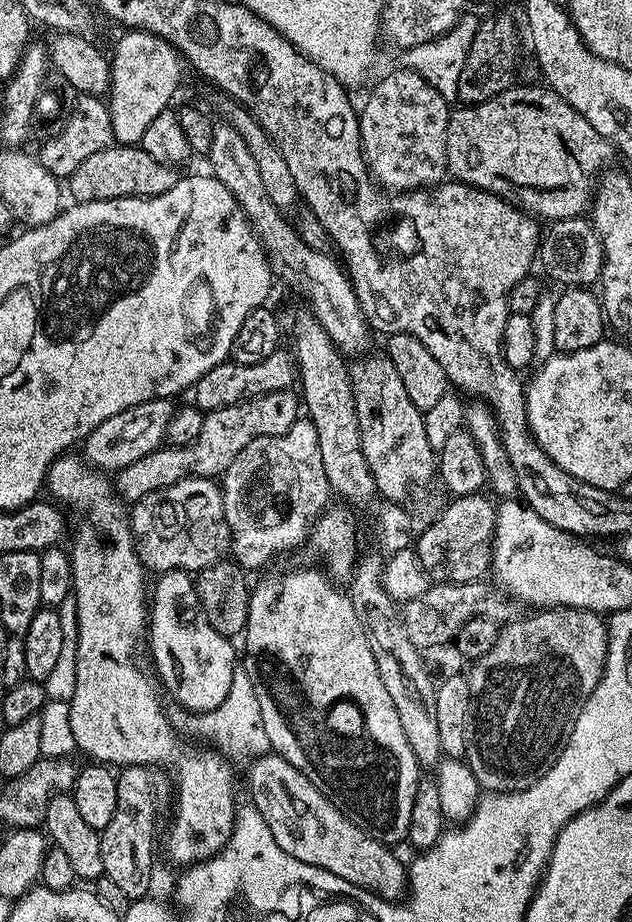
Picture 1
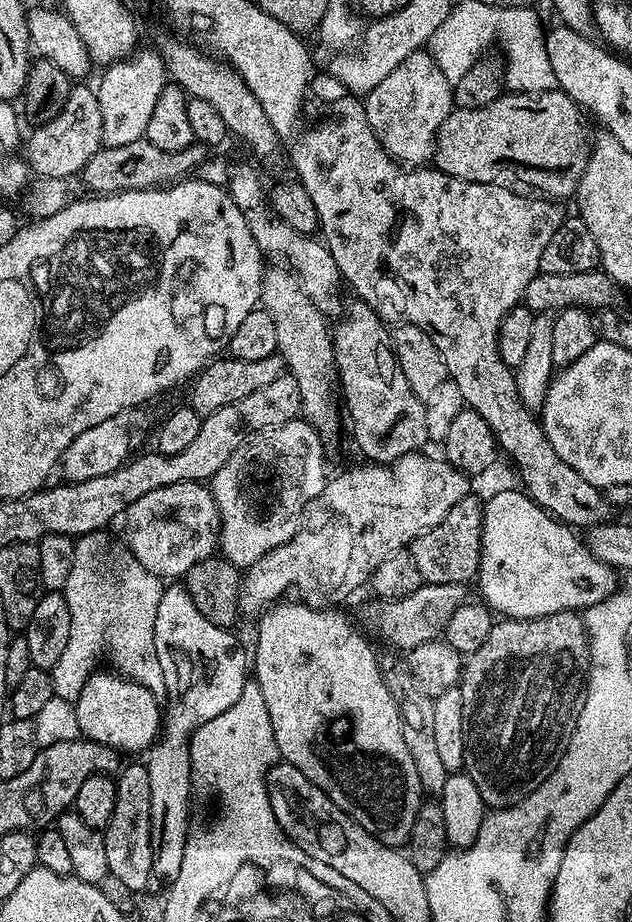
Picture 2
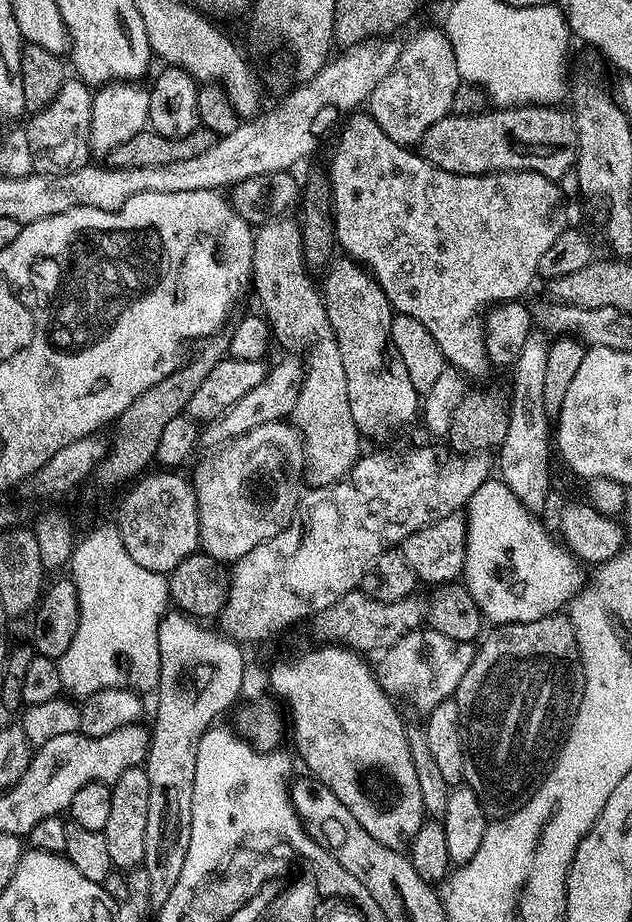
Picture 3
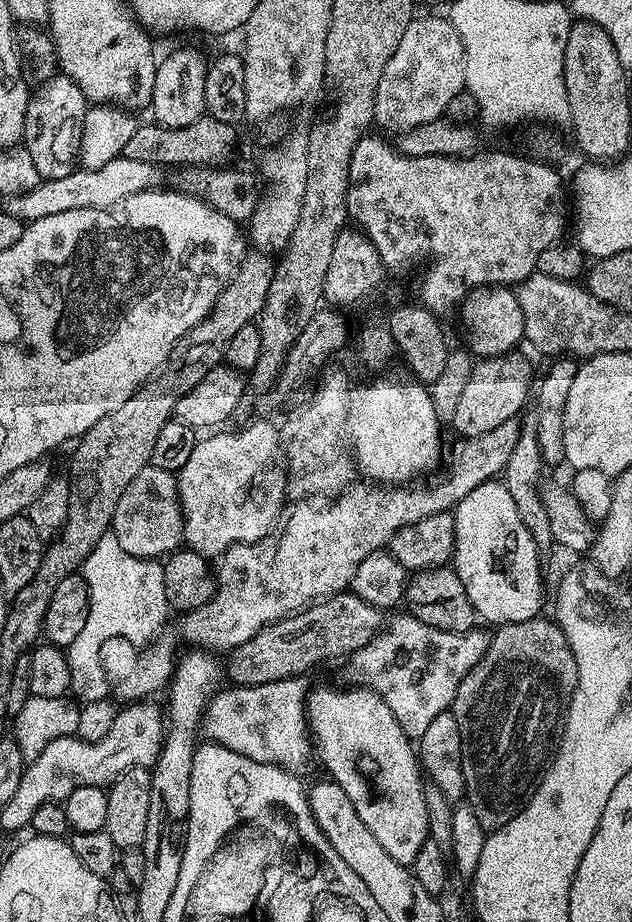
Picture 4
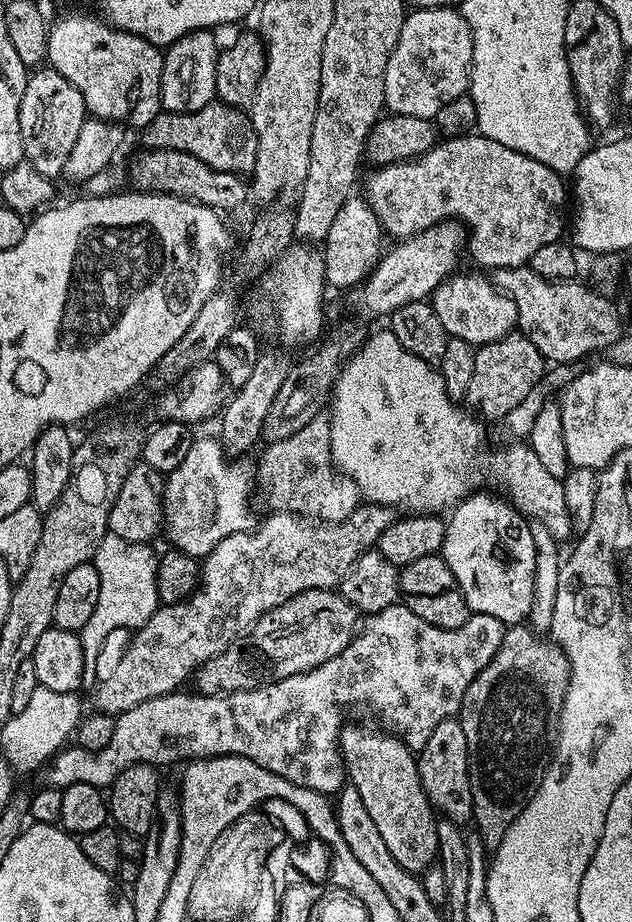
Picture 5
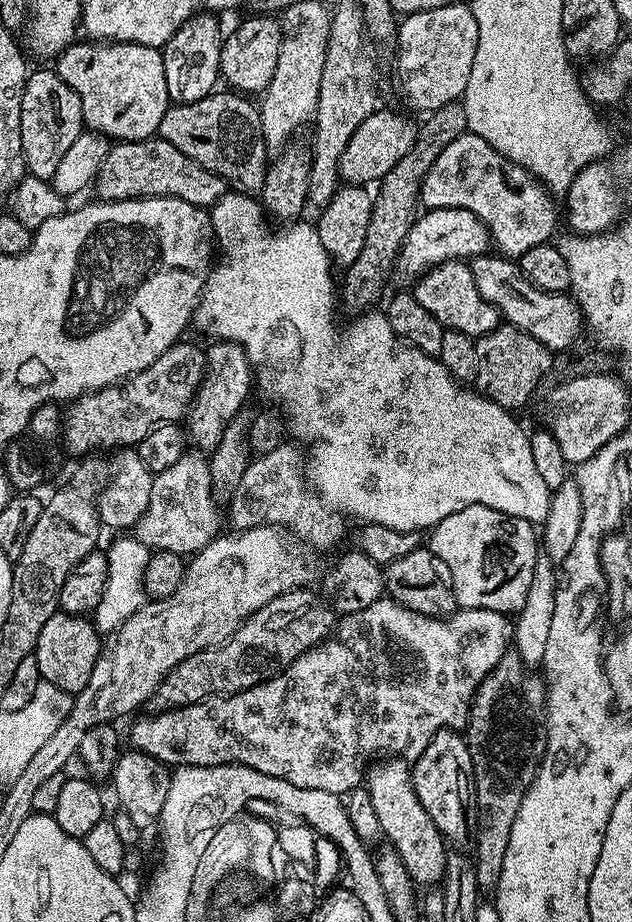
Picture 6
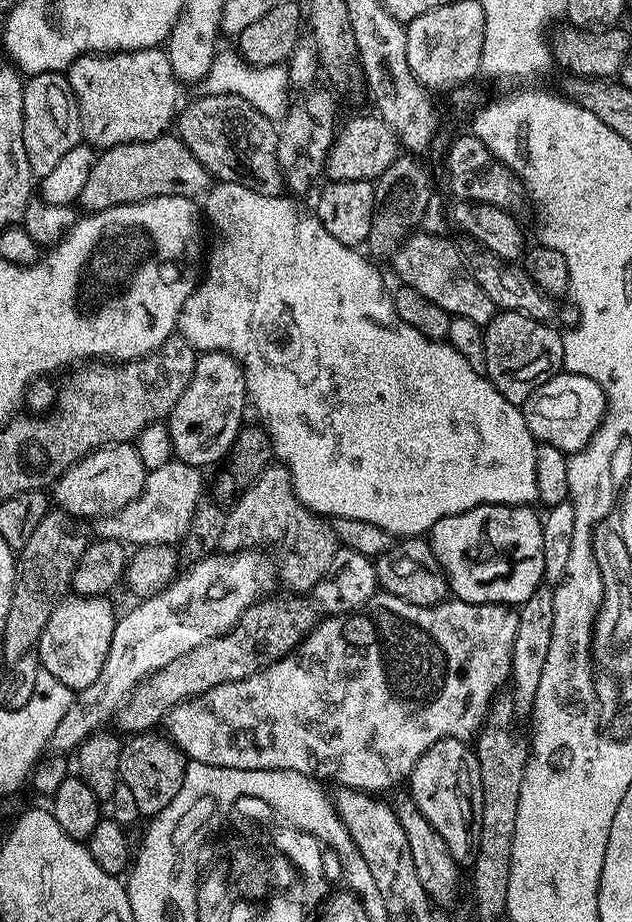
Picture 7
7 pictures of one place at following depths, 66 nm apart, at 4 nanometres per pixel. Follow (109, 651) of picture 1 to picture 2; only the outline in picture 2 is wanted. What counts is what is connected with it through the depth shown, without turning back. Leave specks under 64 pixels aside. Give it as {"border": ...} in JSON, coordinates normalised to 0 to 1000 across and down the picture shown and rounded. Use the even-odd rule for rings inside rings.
{"border":[[[152,727],[119,761],[127,797],[191,817],[222,816],[241,810],[256,784],[256,768],[231,745],[198,736],[182,728]]]}

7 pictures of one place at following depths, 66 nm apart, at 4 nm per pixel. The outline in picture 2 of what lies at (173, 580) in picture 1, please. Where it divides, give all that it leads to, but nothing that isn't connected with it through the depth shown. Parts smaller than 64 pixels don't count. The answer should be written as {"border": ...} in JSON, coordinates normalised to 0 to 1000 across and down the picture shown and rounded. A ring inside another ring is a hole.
{"border":[[[290,636],[261,637],[250,656],[248,669],[244,674],[244,697],[250,705],[258,734],[263,740],[266,760],[256,772],[253,793],[239,811],[233,812],[231,832],[237,839],[237,918],[244,930],[244,946],[259,957],[269,957],[282,948],[285,927],[294,922],[301,910],[297,902],[297,875],[304,872],[304,861],[297,858],[301,847],[301,805],[307,792],[332,779],[345,779],[356,770],[364,770],[370,761],[377,761],[383,753],[383,744],[396,735],[396,711],[386,708],[383,700],[373,695],[372,684],[339,679],[332,670],[320,670],[313,657],[307,657],[307,649]]]}

